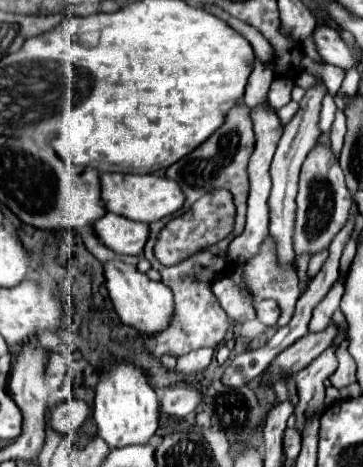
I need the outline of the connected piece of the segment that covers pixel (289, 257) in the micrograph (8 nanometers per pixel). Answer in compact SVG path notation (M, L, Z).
M318 85L314 89L308 89L304 99L300 101L298 113L290 119L290 123L284 127L284 133L278 141L270 175L272 175L272 193L270 193L270 233L276 239L278 245L278 259L282 265L294 263L294 249L292 249L292 233L294 233L294 197L298 189L298 175L300 167L310 153L310 149L316 145L320 129L318 129L318 115L320 115L320 105L326 95L326 87Z

